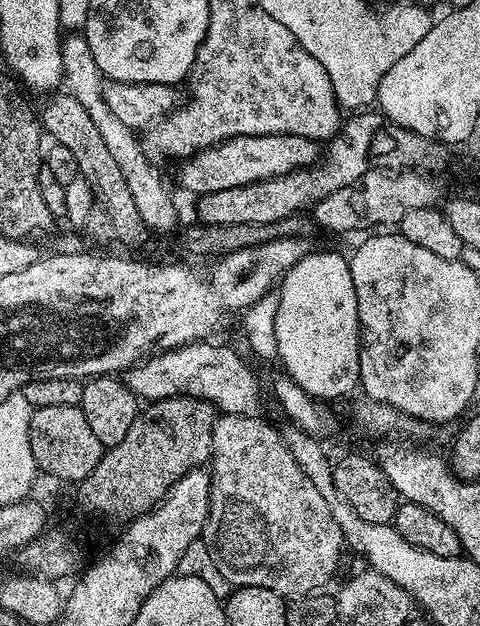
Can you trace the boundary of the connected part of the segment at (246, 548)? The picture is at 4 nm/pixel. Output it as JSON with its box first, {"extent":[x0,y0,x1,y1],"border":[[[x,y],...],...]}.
{"extent":[210,413,346,600],"border":[[[221,413],[214,424],[214,440],[212,441],[212,456],[210,459],[210,477],[212,480],[212,498],[216,500],[216,546],[220,546],[220,554],[224,558],[236,558],[236,562],[244,562],[244,566],[224,566],[228,570],[226,580],[233,588],[241,586],[253,586],[254,588],[270,588],[280,598],[291,600],[293,598],[305,598],[311,594],[323,591],[324,586],[336,574],[340,566],[340,549],[345,549],[346,543],[342,536],[342,528],[334,520],[334,512],[330,512],[330,504],[322,498],[321,493],[314,488],[306,473],[299,467],[290,454],[287,444],[282,440],[282,434],[275,430],[268,422],[263,422],[263,417],[249,416],[246,414],[225,414]]]}

